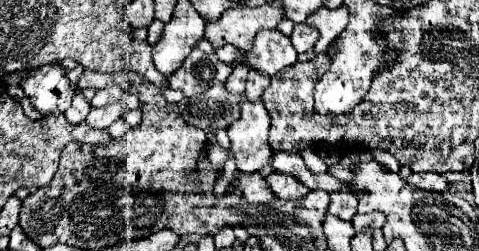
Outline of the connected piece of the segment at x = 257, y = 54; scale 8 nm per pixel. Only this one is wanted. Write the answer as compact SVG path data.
M278 30L258 32L252 50L246 56L248 66L264 72L266 76L274 76L286 66L292 66L298 58L296 48L290 38Z

